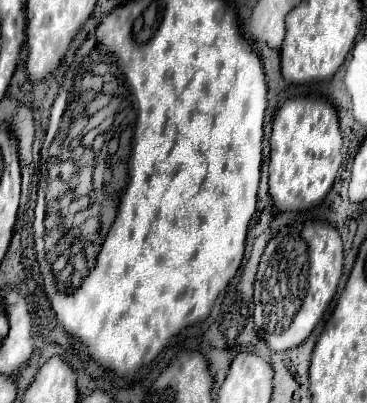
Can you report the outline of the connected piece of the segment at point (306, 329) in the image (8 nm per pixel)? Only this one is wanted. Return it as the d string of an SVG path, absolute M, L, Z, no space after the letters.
M306 222L306 226L302 226L302 242L306 242L306 254L310 254L310 274L306 274L306 298L302 298L302 304L298 304L298 314L294 314L294 322L290 322L290 326L286 326L282 334L264 334L262 338L276 352L296 348L312 334L316 324L322 320L326 308L330 306L338 288L338 280L342 276L344 246L338 230L332 224Z

